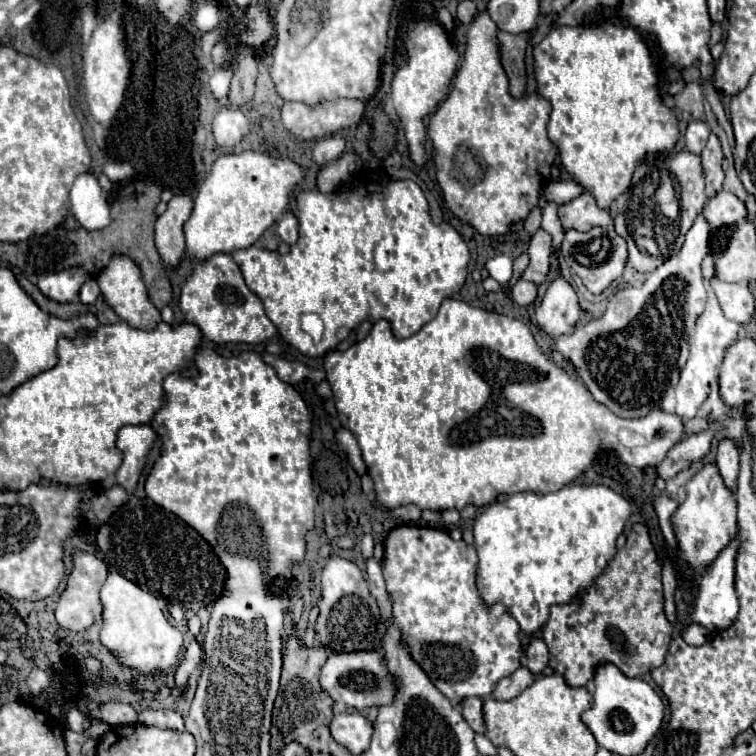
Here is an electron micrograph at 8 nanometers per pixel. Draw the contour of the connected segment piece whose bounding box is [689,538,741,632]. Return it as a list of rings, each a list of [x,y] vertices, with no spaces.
[[[739,538],[729,542],[729,546],[717,556],[717,560],[705,572],[705,576],[699,584],[697,598],[691,608],[689,622],[697,622],[697,624],[709,628],[711,632],[721,632],[723,628],[729,628],[735,622],[735,616],[739,614],[739,600],[735,594],[735,558],[737,558],[739,544],[741,544]]]

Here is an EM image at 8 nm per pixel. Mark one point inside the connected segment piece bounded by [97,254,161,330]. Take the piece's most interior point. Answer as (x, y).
(120, 281)

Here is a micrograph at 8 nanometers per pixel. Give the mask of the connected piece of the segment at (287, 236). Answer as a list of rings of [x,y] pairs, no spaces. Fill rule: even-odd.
[[[287,212],[287,214],[279,220],[279,224],[277,224],[277,234],[279,234],[279,238],[281,238],[283,242],[287,242],[289,246],[297,242],[297,238],[299,238],[299,220],[295,218],[293,212]]]

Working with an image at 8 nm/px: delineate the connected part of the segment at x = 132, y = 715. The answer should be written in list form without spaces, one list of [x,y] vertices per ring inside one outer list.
[[[109,702],[109,704],[95,704],[91,706],[91,716],[105,720],[109,726],[125,726],[125,724],[137,724],[137,712],[121,702]]]

